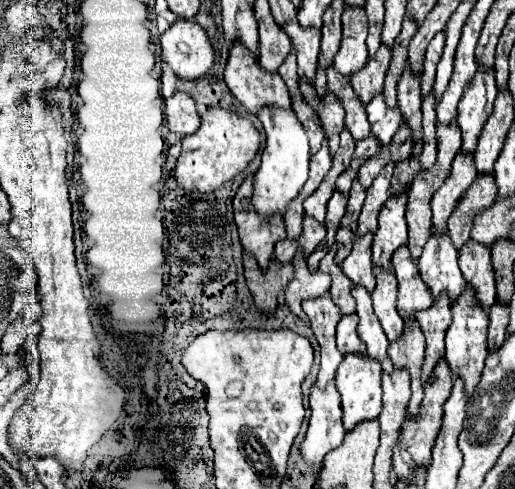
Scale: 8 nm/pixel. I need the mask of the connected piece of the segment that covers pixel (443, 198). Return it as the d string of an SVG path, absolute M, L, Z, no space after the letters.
M458 152L452 162L448 180L444 180L444 184L434 192L432 202L430 202L432 212L434 212L432 226L436 234L442 234L446 230L448 216L452 214L456 202L468 190L474 178L476 178L476 166L472 164L472 156L464 156L464 152Z

